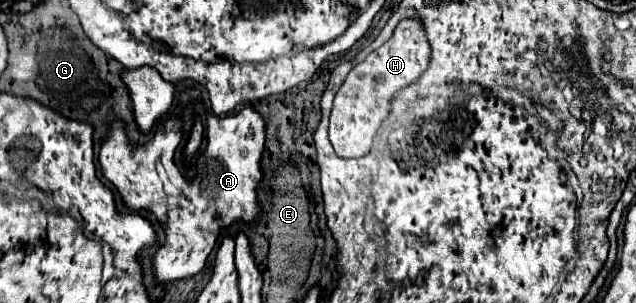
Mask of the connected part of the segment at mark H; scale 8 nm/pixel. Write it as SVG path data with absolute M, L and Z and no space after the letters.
M402 19L392 37L362 63L352 67L334 97L330 115L330 143L338 157L362 157L372 149L374 137L388 119L392 99L400 89L412 85L430 63L430 45L420 19Z

